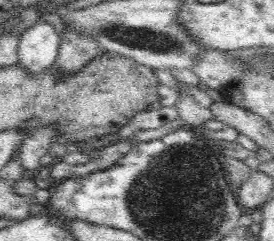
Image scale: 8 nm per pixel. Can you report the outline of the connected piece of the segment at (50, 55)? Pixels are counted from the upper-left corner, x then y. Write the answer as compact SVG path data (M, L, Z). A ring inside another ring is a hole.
M38 20L22 33L18 44L20 65L32 75L50 69L57 60L60 44L61 36L56 33L55 27Z

